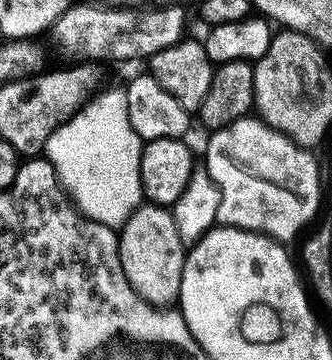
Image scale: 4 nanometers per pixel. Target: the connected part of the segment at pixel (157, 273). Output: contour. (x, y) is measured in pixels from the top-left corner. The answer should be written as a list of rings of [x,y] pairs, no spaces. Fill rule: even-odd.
[[[140,204],[123,223],[118,236],[121,268],[125,268],[125,276],[131,287],[157,308],[167,308],[178,303],[187,250],[181,236],[177,236],[177,224],[170,209],[166,206]]]

